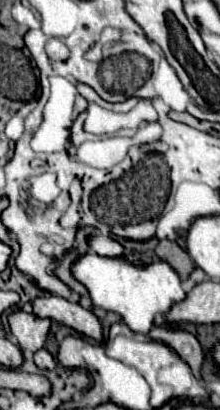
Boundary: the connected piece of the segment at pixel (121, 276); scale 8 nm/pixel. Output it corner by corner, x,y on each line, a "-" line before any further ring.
90,251
72,265
72,275
88,289
96,307
122,315
124,323
136,333
148,333
154,327
152,321
156,313
164,315
172,303
186,297
176,271
160,259
150,263
146,269
138,269
124,263
124,259
108,259

